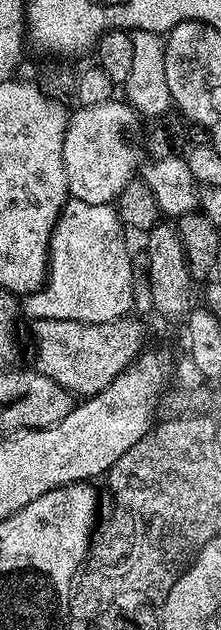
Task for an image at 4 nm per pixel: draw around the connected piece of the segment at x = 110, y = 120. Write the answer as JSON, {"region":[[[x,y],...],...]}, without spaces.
{"region":[[[105,101],[91,105],[77,106],[77,111],[71,112],[66,137],[64,138],[64,168],[68,182],[68,194],[78,201],[89,202],[90,205],[111,204],[119,200],[122,189],[137,174],[136,155],[130,144],[124,140],[124,131],[128,131],[138,120],[138,114],[127,101]]]}

